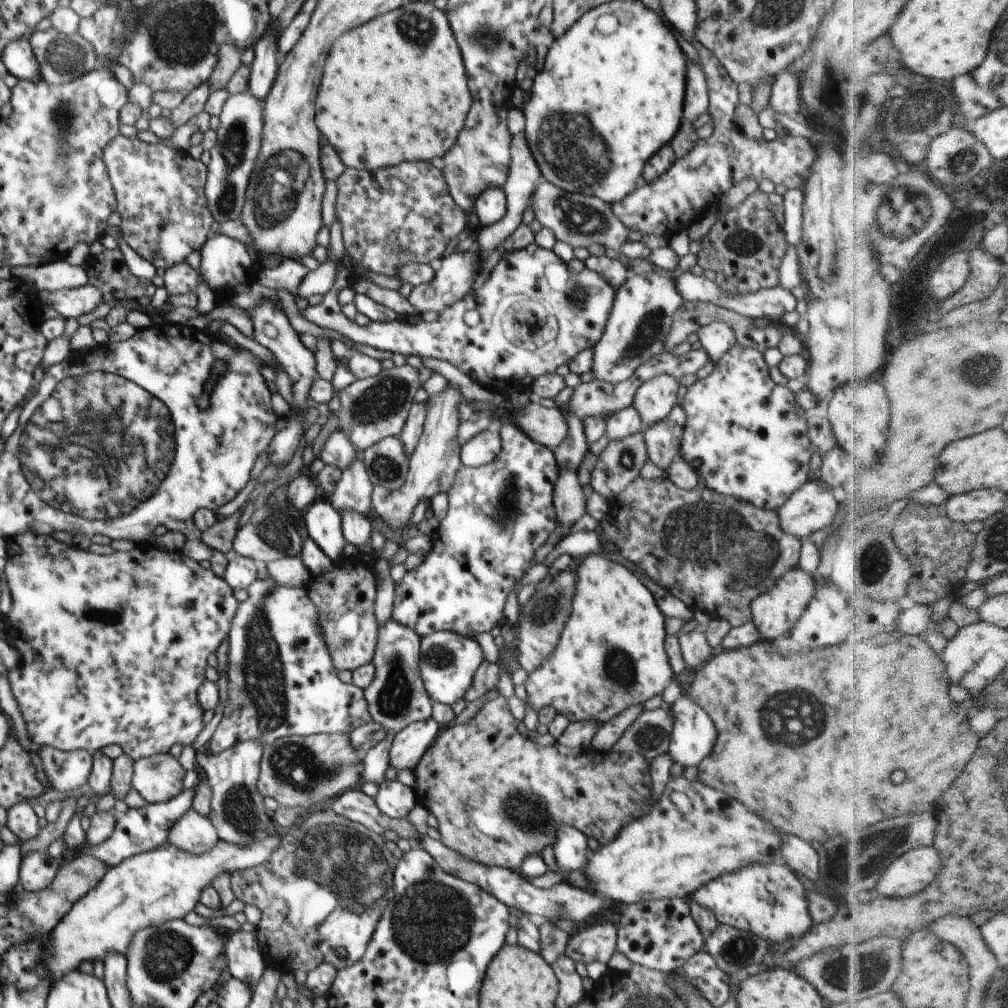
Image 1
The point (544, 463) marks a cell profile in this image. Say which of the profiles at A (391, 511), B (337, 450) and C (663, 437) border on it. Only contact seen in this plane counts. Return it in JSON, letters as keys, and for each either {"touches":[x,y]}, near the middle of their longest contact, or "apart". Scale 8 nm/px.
{"A":{"touches":[454,477]},"B":"apart","C":"apart"}

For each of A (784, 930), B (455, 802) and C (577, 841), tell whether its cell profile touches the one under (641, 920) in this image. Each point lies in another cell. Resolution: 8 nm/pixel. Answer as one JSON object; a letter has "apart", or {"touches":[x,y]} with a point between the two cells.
{"A":{"touches":[730,871]},"B":{"touches":[626,825]},"C":{"touches":[587,861]}}

